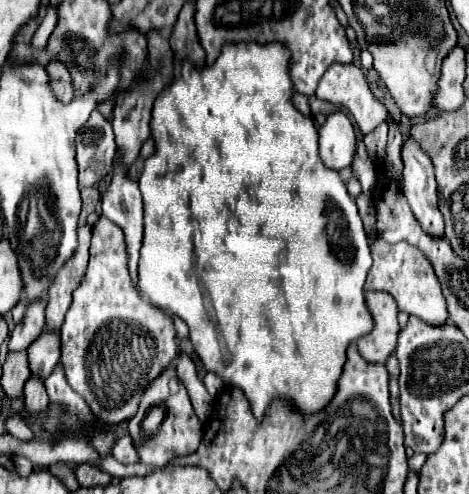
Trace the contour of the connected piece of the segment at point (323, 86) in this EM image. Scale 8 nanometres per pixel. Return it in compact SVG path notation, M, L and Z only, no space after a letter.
M332 64L324 72L324 76L320 78L318 88L316 88L316 96L322 98L322 100L326 100L326 102L332 102L332 104L338 104L342 108L348 108L348 112L354 116L358 128L364 134L372 132L372 128L376 128L388 116L388 110L384 106L380 106L380 102L372 96L362 68L358 68L354 64Z

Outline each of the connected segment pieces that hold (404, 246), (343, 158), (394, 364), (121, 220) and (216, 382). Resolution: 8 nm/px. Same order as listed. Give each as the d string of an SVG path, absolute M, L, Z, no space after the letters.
M376 238L370 244L370 248L372 248L374 264L368 272L366 290L382 290L392 294L402 312L408 312L410 316L418 316L428 324L444 324L448 320L446 300L442 296L440 280L428 258L422 254L422 250L418 250L408 242L390 244L384 242L384 238Z
M334 112L318 128L320 156L328 168L342 170L352 166L356 156L356 136L352 122L342 114Z
M392 354L392 358L388 358L386 362L386 370L390 372L390 404L392 404L392 414L394 418L400 422L400 406L398 406L398 360Z
M114 160L112 180L108 190L102 196L102 214L116 222L126 238L126 252L128 252L128 270L132 282L138 286L138 260L140 260L140 246L142 246L142 194L138 182L130 180L124 168Z
M208 372L208 374L206 374L204 384L206 384L206 388L208 388L208 392L210 392L212 396L218 396L218 392L220 392L222 386L224 386L222 378L220 378L218 374L214 374L214 372Z

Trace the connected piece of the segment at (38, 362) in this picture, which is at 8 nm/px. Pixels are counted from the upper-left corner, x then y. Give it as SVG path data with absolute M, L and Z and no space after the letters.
M42 332L28 348L28 368L32 376L46 380L54 366L60 362L60 336Z

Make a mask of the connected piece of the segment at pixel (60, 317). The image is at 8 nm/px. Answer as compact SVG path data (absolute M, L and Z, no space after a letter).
M82 224L78 228L78 238L80 238L80 250L76 250L76 256L72 256L60 268L60 272L56 274L48 290L48 302L46 302L46 330L48 332L60 332L64 324L64 316L72 304L72 292L78 288L86 272L88 248L90 248L90 226L88 224Z

